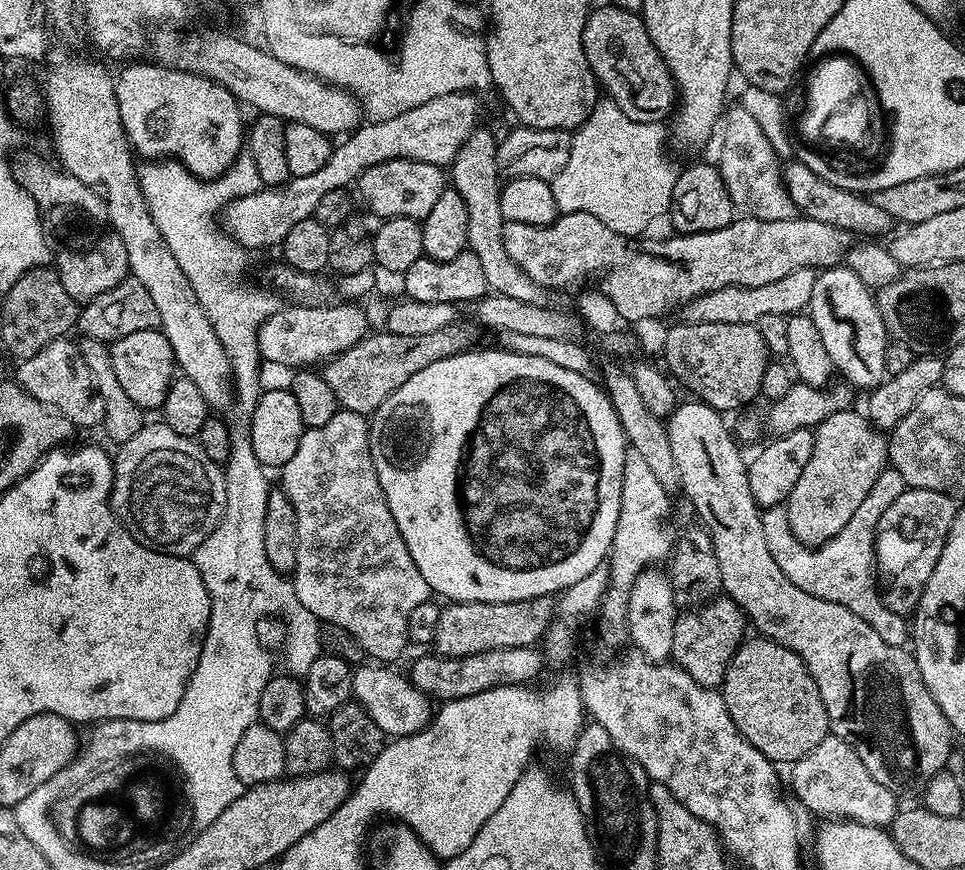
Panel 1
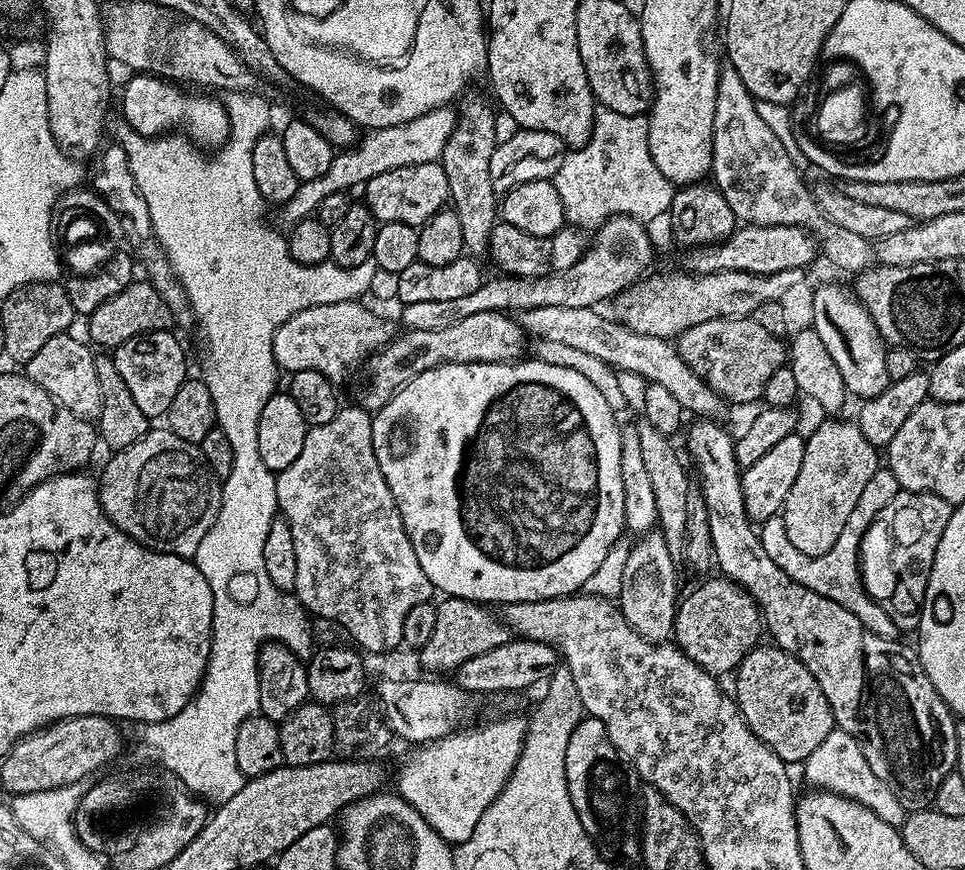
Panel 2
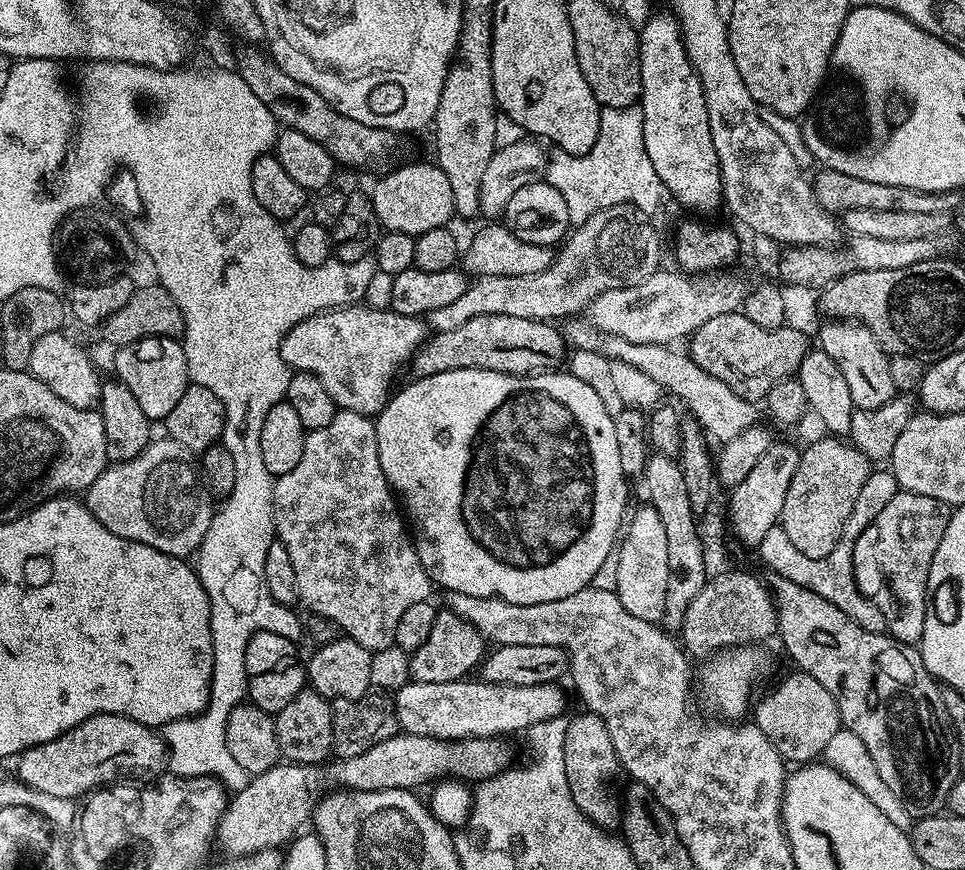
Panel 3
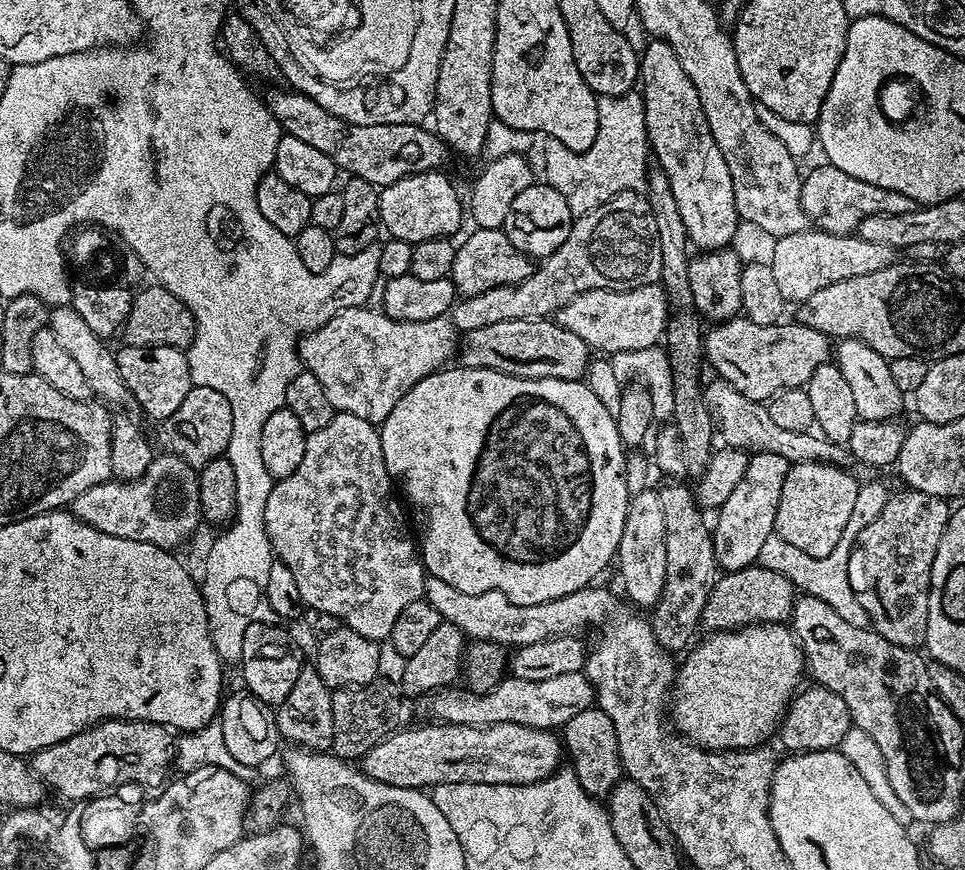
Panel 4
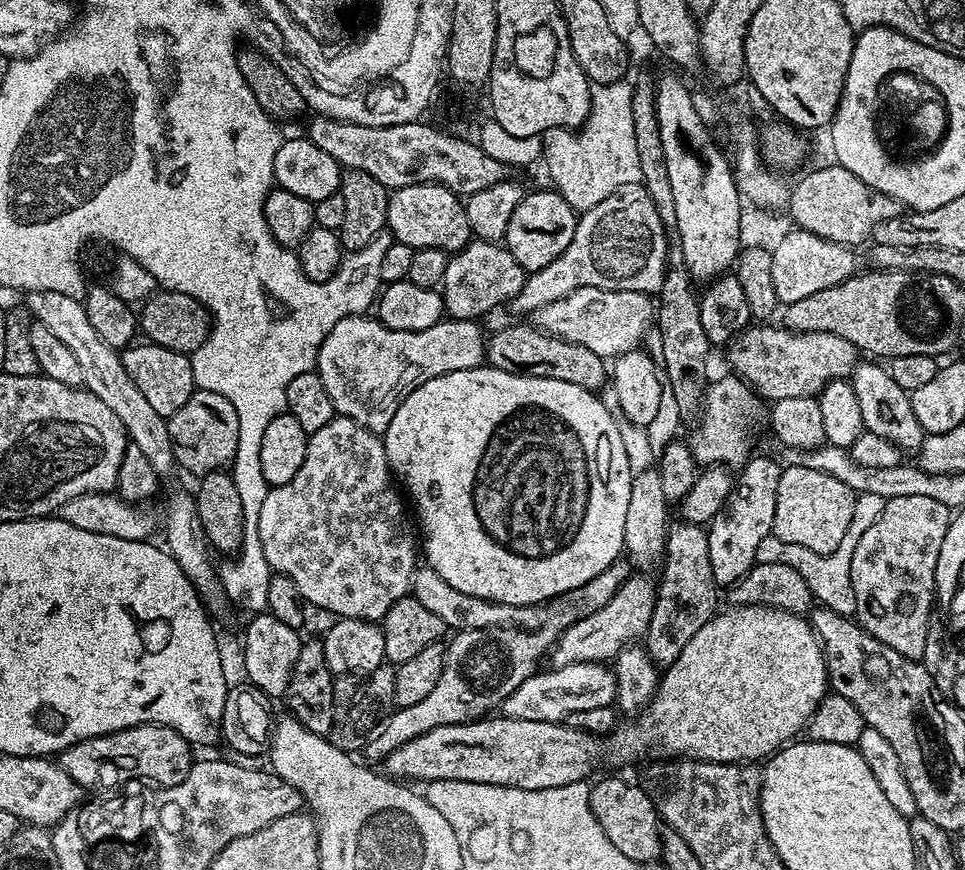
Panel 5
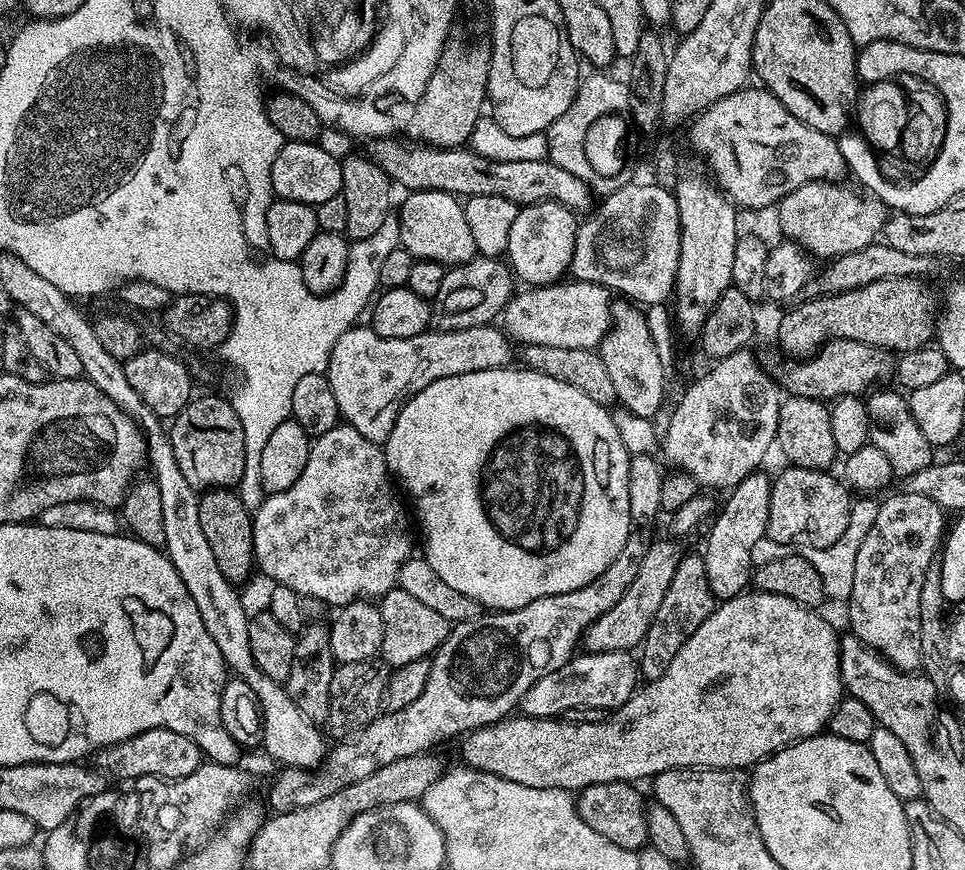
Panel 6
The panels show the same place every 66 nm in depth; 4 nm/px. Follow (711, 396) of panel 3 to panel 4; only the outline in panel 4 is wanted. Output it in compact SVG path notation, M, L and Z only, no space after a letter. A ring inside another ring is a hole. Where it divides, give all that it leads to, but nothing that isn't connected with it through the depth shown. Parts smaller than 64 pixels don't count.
M712 378L704 384L704 405L708 408L708 413L712 416L712 423L725 445L729 448L742 448L749 453L769 452L778 454L788 460L789 465L801 464L802 462L822 462L823 464L833 464L839 468L845 468L855 480L867 482L877 479L877 469L868 464L858 462L854 454L843 444L830 442L824 436L815 431L794 433L786 430L784 426L778 426L770 418L770 410L767 403L759 400L746 398L746 394L738 394L730 382L719 378Z

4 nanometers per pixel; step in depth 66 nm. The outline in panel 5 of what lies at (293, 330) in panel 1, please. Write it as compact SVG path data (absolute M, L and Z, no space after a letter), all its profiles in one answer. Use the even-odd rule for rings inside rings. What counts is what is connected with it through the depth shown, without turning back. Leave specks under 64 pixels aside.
M371 315L347 316L326 334L322 346L316 355L314 371L322 378L322 386L326 386L326 394L330 394L330 402L334 402L339 415L363 424L366 430L382 434L390 426L390 418L394 418L394 410L422 382L430 382L430 378L438 378L442 374L450 374L454 370L470 370L479 368L486 360L486 332L479 328L476 320L440 320L430 330L390 330L379 319Z

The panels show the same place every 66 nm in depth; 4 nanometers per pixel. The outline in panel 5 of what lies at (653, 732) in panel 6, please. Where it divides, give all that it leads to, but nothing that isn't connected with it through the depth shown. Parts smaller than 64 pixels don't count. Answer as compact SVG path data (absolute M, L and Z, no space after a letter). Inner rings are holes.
M741 604L729 607L728 610L729 612L717 611L712 620L706 622L706 626L702 626L702 630L698 630L698 634L694 634L690 638L690 642L686 642L682 654L678 654L678 658L674 658L674 662L663 669L660 683L656 685L656 692L652 695L651 702L631 718L621 719L616 727L607 734L583 732L581 728L571 728L567 722L525 722L522 718L510 718L503 714L496 714L491 718L470 720L467 724L443 724L434 730L426 730L426 734L418 734L418 738L410 738L410 742L398 746L398 750L394 750L389 756L384 757L382 768L385 769L383 768L383 771L397 782L461 780L462 782L482 782L494 786L510 786L518 790L550 790L554 786L566 786L570 782L587 781L588 775L598 771L599 768L612 767L612 770L620 770L616 768L636 764L639 760L659 762L669 758L683 758L705 760L711 764L742 764L763 761L773 752L780 751L785 744L795 741L807 729L808 720L814 714L814 710L823 702L824 697L829 695L830 685L824 652L820 648L820 640L812 629L811 623L803 615L796 615L784 609L769 608L766 605Z

